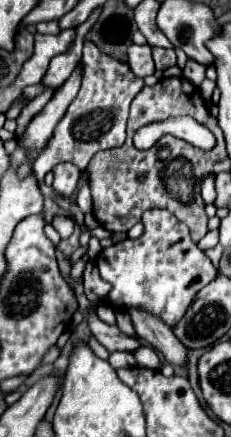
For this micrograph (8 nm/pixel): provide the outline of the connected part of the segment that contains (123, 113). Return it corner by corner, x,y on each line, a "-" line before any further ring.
85,41
81,61
85,65
83,85
77,97
73,99
73,103
69,105
65,117
55,127
53,137
49,141
49,149
45,149
33,165
39,183
43,183
45,173
49,173
51,167
61,161
71,161
79,169
85,169
89,159
97,151
121,147
125,141
125,123
129,115
129,103
143,89
143,79
135,77
127,63
101,53
91,41

